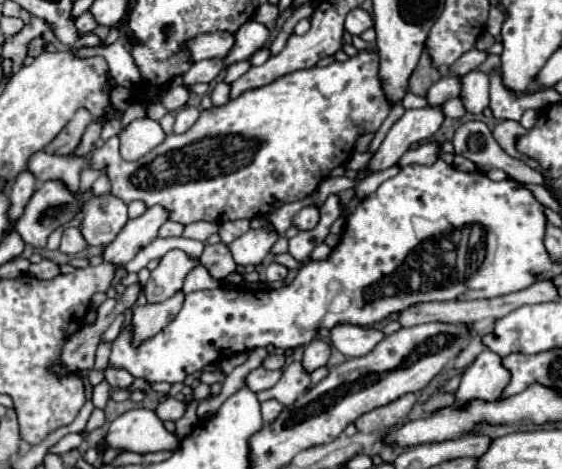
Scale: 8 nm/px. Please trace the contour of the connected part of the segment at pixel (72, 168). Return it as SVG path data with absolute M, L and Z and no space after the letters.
M36 152L30 156L26 170L34 174L38 182L46 180L60 180L68 186L68 192L76 196L76 190L80 186L80 172L88 164L84 156L78 154L66 154L66 156L52 156L46 152Z

